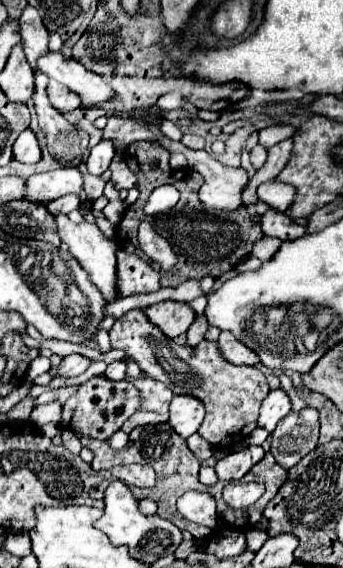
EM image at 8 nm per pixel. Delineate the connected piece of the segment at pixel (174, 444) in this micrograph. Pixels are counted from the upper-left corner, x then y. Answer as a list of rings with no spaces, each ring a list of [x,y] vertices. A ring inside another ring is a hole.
[[[166,421],[166,423],[158,423],[158,425],[144,425],[144,427],[136,427],[132,433],[130,433],[130,441],[124,449],[120,451],[114,451],[110,449],[104,441],[96,441],[96,439],[90,439],[90,437],[84,437],[84,435],[78,435],[80,441],[90,447],[94,451],[94,463],[92,467],[98,471],[98,469],[110,469],[114,465],[120,465],[120,463],[148,463],[152,465],[152,469],[156,471],[156,485],[146,491],[146,497],[154,499],[158,503],[158,515],[172,521],[178,529],[182,531],[188,531],[188,521],[178,513],[176,508],[177,499],[186,493],[188,489],[194,489],[194,491],[208,491],[214,495],[216,503],[218,503],[218,513],[220,513],[220,519],[222,521],[236,521],[234,525],[240,525],[246,521],[246,513],[244,515],[238,515],[236,511],[232,511],[224,499],[222,499],[222,487],[224,487],[225,481],[219,480],[215,485],[202,485],[198,481],[198,471],[200,471],[200,461],[194,457],[194,453],[188,449],[186,445],[186,439],[182,439],[174,429],[172,425]]]

